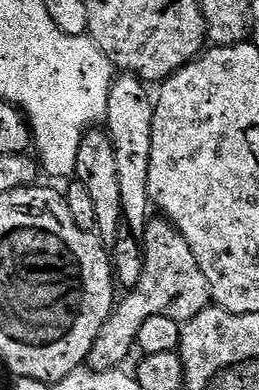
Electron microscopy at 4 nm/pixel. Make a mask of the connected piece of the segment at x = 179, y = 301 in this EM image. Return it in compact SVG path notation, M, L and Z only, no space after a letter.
M163 218L149 219L142 237L144 246L144 265L142 278L138 278L138 286L134 286L127 294L119 297L112 313L106 318L98 338L92 344L86 364L93 371L106 372L115 369L137 347L136 335L146 322L146 318L165 316L186 322L212 304L210 282L206 282L206 274L202 274L202 266L198 266L198 258L194 258L194 250L186 246L186 238L170 221Z

